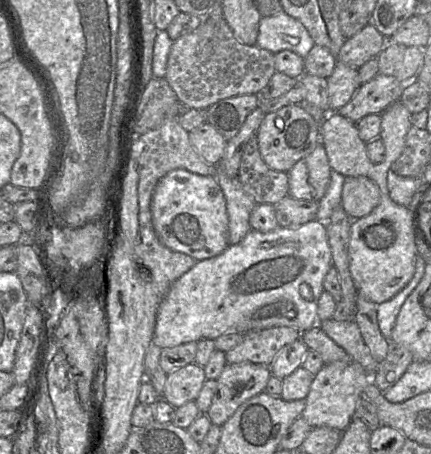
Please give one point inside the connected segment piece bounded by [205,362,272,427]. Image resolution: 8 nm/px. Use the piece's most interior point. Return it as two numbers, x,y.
237,383

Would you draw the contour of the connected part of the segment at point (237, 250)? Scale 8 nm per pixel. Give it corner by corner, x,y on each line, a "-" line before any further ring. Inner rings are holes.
317,220
307,222
297,228
277,227
275,230
268,233
261,233
251,229
243,238
243,240
235,245
228,246
221,254
209,259
197,261
189,271
183,274
171,285
168,293
161,301
157,309
152,342
158,347
164,349
188,342
198,342
200,340
207,339
214,340
225,333
247,333
273,327
289,327
298,330
300,333
303,333
304,331
314,326
319,326
317,319
318,300
324,291
323,280
331,266
332,256
328,244
326,228
-
274,303
286,303
285,306
289,307
289,311
287,309
286,312
285,308
281,307
277,315
267,317
267,309
270,307
265,306

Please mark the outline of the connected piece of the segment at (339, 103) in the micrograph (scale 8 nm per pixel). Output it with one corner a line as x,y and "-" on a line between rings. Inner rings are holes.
337,62
332,74
327,78
329,112
337,112
346,105
360,87
359,68
352,68

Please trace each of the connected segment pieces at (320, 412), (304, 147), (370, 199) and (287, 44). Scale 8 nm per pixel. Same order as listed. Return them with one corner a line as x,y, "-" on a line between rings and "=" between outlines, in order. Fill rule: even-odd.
351,361
346,364
324,364
313,376
306,406
302,417
312,427
329,427
339,431
345,430
355,417
357,401
361,392
371,381
369,374
360,364
=
300,104
288,105
267,113
256,132
262,160
269,168
287,173
320,144
320,125
=
365,176
346,177
341,206
352,220
369,215
380,202
380,191
374,181
=
281,11
275,16
262,17
255,46
273,54
292,51
306,58
315,45
305,26
297,19

